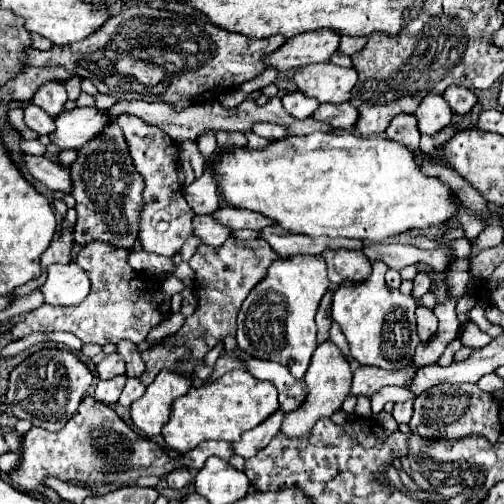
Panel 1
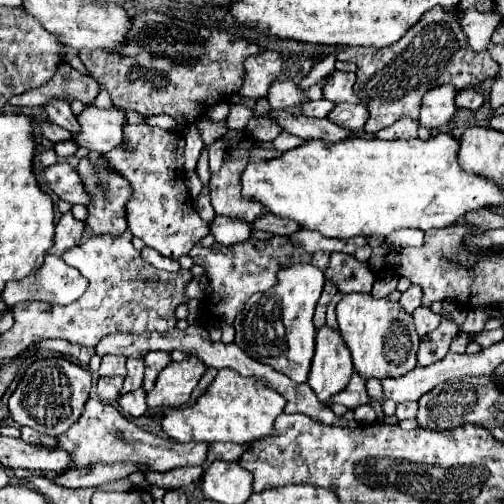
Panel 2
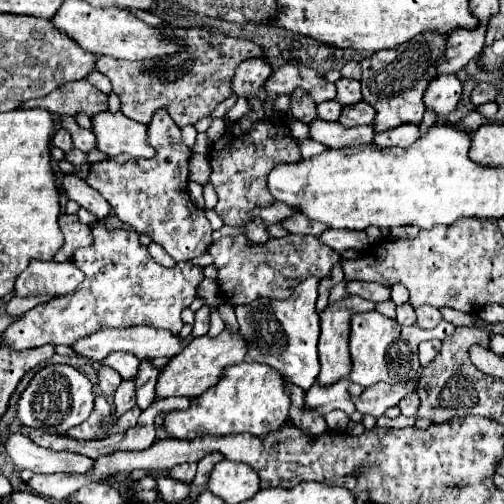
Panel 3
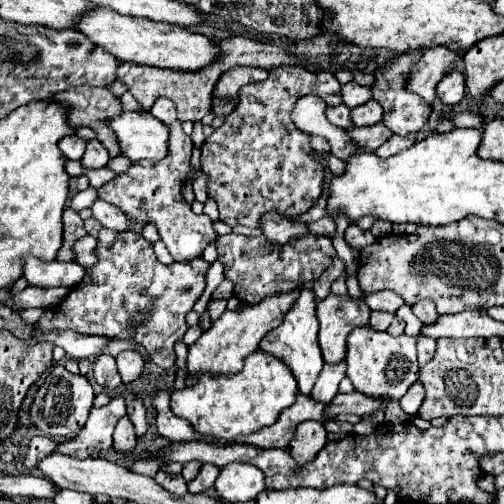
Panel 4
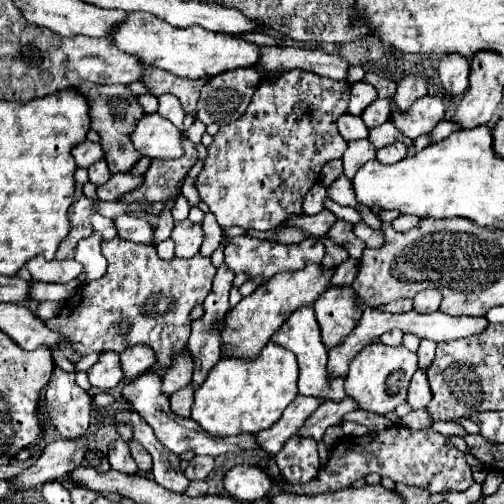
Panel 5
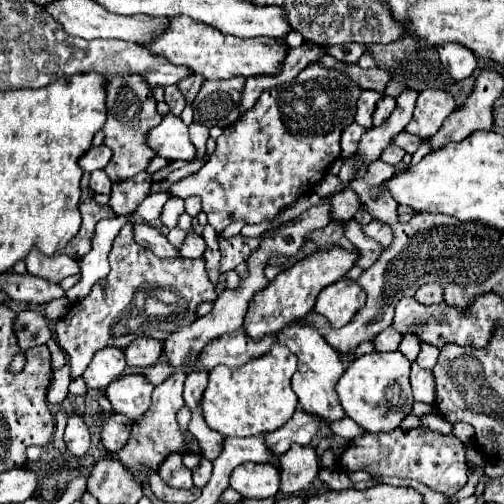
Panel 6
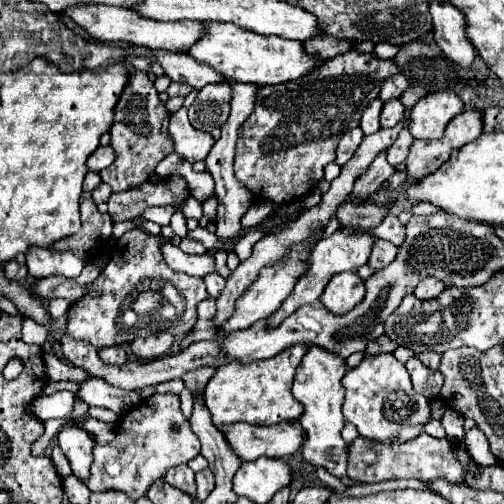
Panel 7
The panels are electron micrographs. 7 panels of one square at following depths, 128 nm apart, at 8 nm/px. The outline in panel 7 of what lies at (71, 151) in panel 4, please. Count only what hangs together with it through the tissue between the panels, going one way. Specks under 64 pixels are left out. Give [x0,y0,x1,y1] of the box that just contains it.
[86,146,116,172]

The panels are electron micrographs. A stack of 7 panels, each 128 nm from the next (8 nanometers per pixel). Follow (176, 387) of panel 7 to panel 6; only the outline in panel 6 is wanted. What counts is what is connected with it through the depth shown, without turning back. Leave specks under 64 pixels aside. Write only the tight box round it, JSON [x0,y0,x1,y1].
[102,374,154,420]

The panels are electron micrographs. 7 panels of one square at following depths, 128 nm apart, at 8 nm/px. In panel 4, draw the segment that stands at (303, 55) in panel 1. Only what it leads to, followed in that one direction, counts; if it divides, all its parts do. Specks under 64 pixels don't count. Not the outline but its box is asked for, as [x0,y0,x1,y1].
[212,66,268,116]

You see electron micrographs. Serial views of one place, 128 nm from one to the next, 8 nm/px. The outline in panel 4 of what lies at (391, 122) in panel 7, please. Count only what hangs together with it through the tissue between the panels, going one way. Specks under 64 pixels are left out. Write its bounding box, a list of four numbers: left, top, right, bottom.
[352,100,384,126]

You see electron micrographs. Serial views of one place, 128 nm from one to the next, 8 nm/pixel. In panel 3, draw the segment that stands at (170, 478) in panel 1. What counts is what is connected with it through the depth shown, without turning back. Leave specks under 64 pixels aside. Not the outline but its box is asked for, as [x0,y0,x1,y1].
[170,462,196,484]

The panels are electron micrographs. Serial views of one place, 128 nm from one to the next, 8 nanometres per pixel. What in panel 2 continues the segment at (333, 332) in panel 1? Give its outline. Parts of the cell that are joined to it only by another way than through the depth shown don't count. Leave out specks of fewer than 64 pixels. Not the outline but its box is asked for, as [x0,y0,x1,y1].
[326,294,344,328]

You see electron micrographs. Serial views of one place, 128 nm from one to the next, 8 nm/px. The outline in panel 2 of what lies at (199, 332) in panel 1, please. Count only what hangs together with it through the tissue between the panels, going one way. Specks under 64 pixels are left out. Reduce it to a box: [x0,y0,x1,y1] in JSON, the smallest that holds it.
[142,236,330,392]

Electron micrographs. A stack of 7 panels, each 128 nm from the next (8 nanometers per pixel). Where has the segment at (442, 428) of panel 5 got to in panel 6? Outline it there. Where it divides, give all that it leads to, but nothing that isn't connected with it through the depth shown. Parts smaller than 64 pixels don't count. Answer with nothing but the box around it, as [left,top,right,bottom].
[452,423,475,445]

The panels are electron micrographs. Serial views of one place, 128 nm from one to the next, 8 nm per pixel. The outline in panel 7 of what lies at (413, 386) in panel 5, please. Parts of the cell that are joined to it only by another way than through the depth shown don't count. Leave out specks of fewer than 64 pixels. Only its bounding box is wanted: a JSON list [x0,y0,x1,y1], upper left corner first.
[404,356,444,400]

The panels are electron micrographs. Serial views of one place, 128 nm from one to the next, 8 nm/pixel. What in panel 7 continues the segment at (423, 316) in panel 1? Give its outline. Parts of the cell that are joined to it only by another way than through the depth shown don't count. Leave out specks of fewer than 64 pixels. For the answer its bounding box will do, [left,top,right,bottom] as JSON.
[414,278,446,300]

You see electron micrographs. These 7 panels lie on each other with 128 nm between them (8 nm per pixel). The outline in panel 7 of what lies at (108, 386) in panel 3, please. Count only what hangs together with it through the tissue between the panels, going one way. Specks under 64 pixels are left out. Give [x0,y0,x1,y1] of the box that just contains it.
[43,346,128,383]

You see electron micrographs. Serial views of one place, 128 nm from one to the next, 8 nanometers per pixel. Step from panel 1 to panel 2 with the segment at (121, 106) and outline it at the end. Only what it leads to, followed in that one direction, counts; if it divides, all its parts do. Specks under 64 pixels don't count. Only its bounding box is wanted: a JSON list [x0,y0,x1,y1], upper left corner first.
[196,110,354,146]

